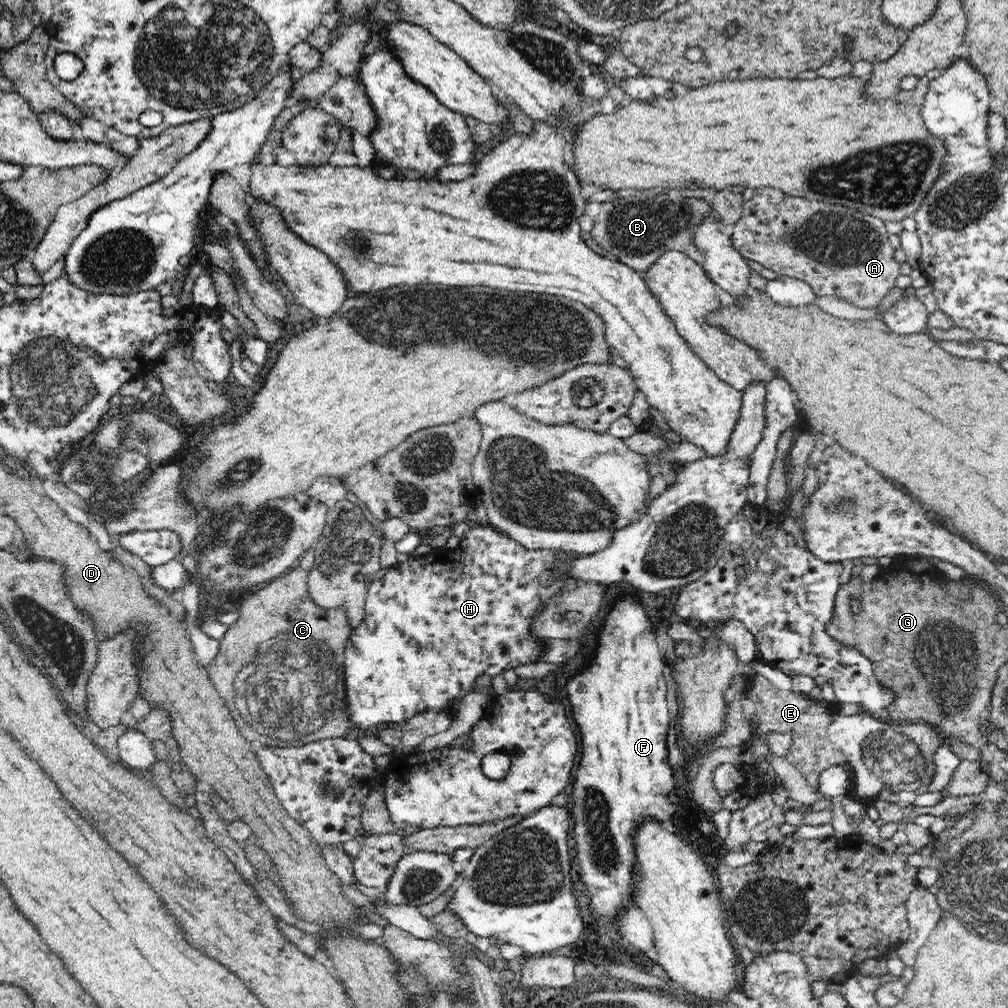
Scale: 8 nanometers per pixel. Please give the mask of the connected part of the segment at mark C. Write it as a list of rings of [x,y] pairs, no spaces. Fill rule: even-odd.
[[[299,566],[288,572],[284,577],[277,579],[274,583],[264,586],[249,599],[242,602],[238,611],[240,620],[228,628],[225,636],[220,641],[220,652],[212,663],[207,667],[209,678],[216,688],[220,698],[224,699],[230,712],[234,716],[237,726],[248,738],[248,740],[259,740],[266,746],[273,744],[284,747],[301,747],[310,742],[325,738],[353,738],[363,734],[358,725],[354,723],[354,717],[346,706],[348,698],[346,667],[344,667],[346,648],[356,630],[352,625],[351,611],[348,605],[324,607],[317,604],[309,591],[309,572],[302,570]]]

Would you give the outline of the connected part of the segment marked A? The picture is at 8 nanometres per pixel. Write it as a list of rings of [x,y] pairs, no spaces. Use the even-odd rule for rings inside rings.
[[[762,187],[756,189],[752,198],[746,200],[744,204],[744,215],[740,224],[734,228],[734,245],[742,251],[742,255],[747,259],[756,260],[756,262],[762,263],[765,267],[772,269],[777,274],[783,274],[791,276],[792,278],[802,279],[814,288],[817,296],[833,295],[839,298],[844,298],[848,302],[856,304],[862,308],[877,307],[884,302],[884,298],[890,294],[892,288],[896,288],[898,284],[898,278],[902,276],[902,264],[900,259],[896,257],[896,246],[892,244],[892,234],[886,226],[884,218],[878,218],[865,213],[857,212],[853,209],[848,209],[839,205],[829,204],[826,202],[820,202],[818,200],[806,199],[798,196],[792,196],[785,193],[780,189],[773,189],[772,187]]]

